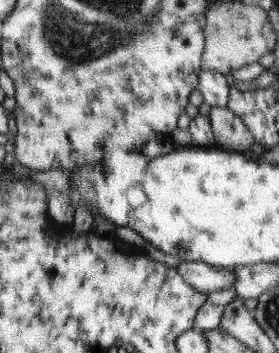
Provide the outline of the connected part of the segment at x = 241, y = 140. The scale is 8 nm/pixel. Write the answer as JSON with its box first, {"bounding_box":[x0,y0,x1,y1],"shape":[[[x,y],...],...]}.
{"bounding_box":[208,106,255,152],"shape":[[[227,106],[212,107],[208,117],[215,135],[215,148],[241,152],[255,142],[255,136],[233,109],[230,110]]]}

